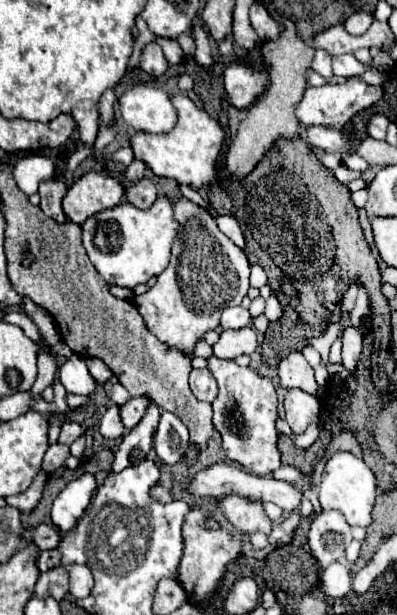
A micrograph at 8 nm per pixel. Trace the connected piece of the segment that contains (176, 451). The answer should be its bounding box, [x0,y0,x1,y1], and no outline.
[154,411,190,465]

